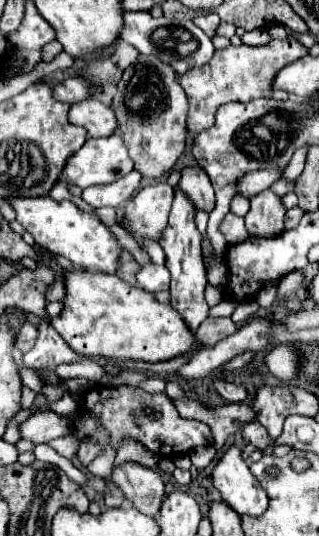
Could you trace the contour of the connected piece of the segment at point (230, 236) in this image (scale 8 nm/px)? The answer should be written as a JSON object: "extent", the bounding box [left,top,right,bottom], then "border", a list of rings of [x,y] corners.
{"extent":[220,212,248,244],"border":[[[228,212],[226,218],[222,220],[220,232],[224,234],[224,238],[226,238],[228,244],[238,244],[238,242],[242,242],[242,240],[248,238],[248,232],[244,228],[244,218],[236,216],[232,212]]]}

